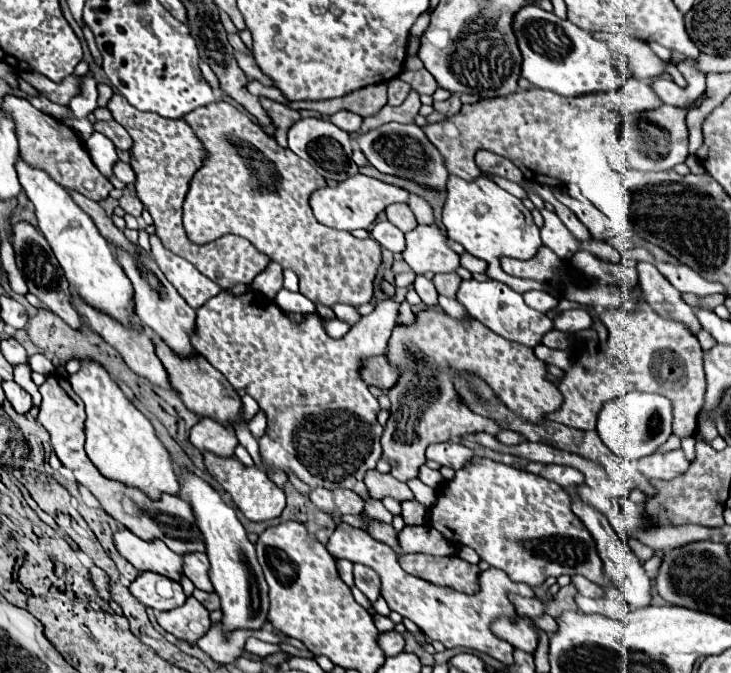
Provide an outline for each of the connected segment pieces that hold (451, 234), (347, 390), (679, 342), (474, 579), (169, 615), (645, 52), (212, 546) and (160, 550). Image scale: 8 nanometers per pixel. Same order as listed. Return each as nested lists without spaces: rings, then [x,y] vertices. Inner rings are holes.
[[[451,177],[447,183],[447,201],[443,207],[443,225],[447,229],[447,237],[461,243],[467,253],[477,259],[489,263],[485,275],[489,279],[501,281],[518,293],[523,294],[532,289],[551,291],[551,284],[543,285],[530,279],[514,278],[507,275],[500,267],[501,257],[527,259],[535,257],[539,245],[543,245],[539,237],[539,229],[533,223],[531,211],[521,203],[521,199],[503,191],[487,177],[479,177],[475,181],[465,181],[459,177]]]
[[[221,291],[217,297],[197,309],[195,331],[191,333],[191,345],[203,355],[217,371],[221,371],[233,389],[245,389],[267,417],[267,431],[259,439],[261,457],[267,465],[281,471],[291,469],[311,489],[351,489],[365,499],[365,515],[373,521],[391,523],[393,515],[383,507],[381,501],[371,499],[365,491],[363,475],[375,469],[381,457],[381,433],[383,427],[377,423],[379,403],[369,393],[367,385],[359,377],[359,365],[363,357],[383,355],[387,341],[397,321],[399,305],[391,299],[381,301],[371,315],[361,317],[343,339],[331,339],[321,323],[319,315],[307,315],[303,323],[291,323],[289,317],[271,301],[255,291],[247,291],[239,297]]]
[[[641,301],[635,309],[619,309],[619,307],[599,309],[597,317],[605,323],[605,327],[609,331],[607,343],[605,343],[605,347],[601,347],[601,351],[605,353],[603,359],[607,357],[613,365],[595,365],[595,357],[589,355],[589,349],[581,349],[581,351],[575,349],[575,355],[571,355],[573,357],[571,367],[555,383],[555,387],[563,393],[563,405],[555,413],[549,413],[547,419],[567,425],[567,427],[573,427],[573,429],[593,431],[597,413],[601,411],[601,407],[607,401],[611,401],[619,395],[625,395],[629,391],[645,391],[645,393],[659,393],[671,401],[673,435],[677,435],[679,439],[695,435],[697,415],[699,415],[699,409],[703,409],[703,389],[707,389],[707,383],[703,381],[703,351],[699,347],[697,337],[693,333],[687,333],[687,329],[683,329],[683,325],[679,325],[679,321],[659,317],[659,313],[655,313],[647,305],[647,301]]]
[[[401,555],[401,567],[419,579],[431,581],[433,585],[451,587],[455,591],[473,595],[479,591],[477,565],[463,561],[461,557],[433,557],[433,555]]]
[[[189,597],[185,605],[173,611],[157,613],[157,623],[185,643],[197,643],[197,639],[201,639],[211,627],[209,611],[195,597]]]
[[[629,39],[623,45],[623,53],[629,59],[629,65],[635,73],[635,79],[653,79],[665,73],[667,63],[661,61],[645,41]]]
[[[179,471],[177,475],[181,483],[181,497],[191,503],[193,513],[197,517],[197,525],[205,537],[207,557],[211,561],[211,583],[221,599],[223,635],[229,635],[235,629],[263,629],[269,609],[269,587],[257,563],[255,547],[247,539],[243,525],[239,523],[235,511],[227,503],[223,503],[221,495],[211,485],[207,485],[203,479],[189,471]]]
[[[123,529],[115,533],[115,545],[119,553],[139,571],[155,571],[167,579],[181,581],[183,559],[173,553],[163,541],[143,541],[131,531]]]

